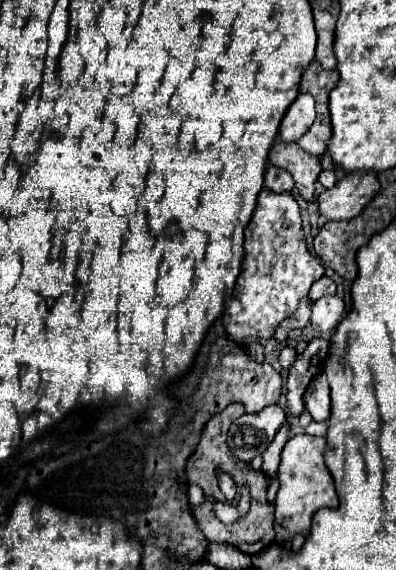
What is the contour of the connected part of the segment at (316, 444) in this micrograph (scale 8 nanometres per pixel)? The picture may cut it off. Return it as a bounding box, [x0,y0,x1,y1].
[275,434,339,544]

